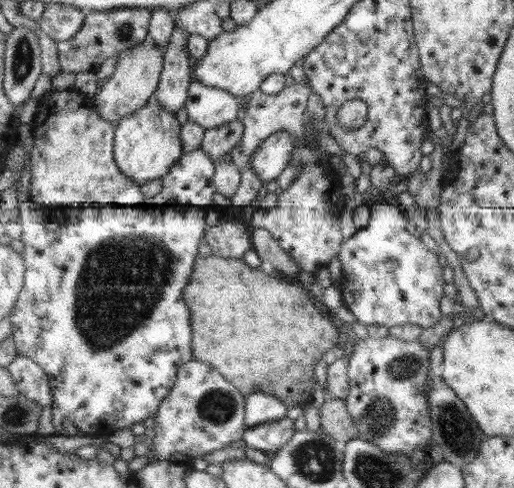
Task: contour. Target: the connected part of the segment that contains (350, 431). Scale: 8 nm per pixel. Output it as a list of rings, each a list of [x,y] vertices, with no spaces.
[[[330,398],[318,409],[319,432],[335,440],[347,442],[358,434],[353,428],[350,414],[346,411],[344,399]]]

